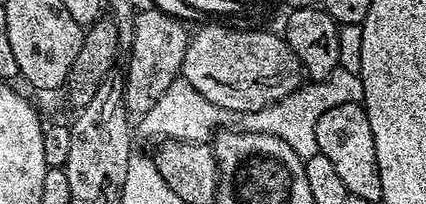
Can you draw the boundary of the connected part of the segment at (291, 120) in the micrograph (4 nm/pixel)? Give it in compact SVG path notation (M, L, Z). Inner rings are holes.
M339 68L334 70L324 81L304 83L292 94L270 103L269 106L263 107L257 113L239 114L238 125L245 133L274 135L278 139L290 143L290 147L294 147L294 151L299 157L307 159L320 151L316 134L318 119L322 119L322 115L326 115L326 111L330 111L330 107L342 107L342 103L350 103L351 101L363 102L363 99L364 84L360 74L351 74L350 71Z

